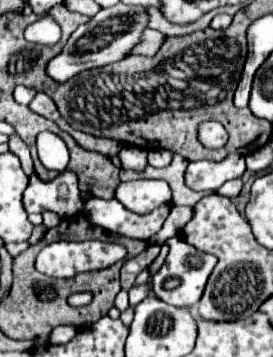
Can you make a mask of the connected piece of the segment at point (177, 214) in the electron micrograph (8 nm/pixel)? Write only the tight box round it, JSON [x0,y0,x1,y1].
[149,206,191,244]

